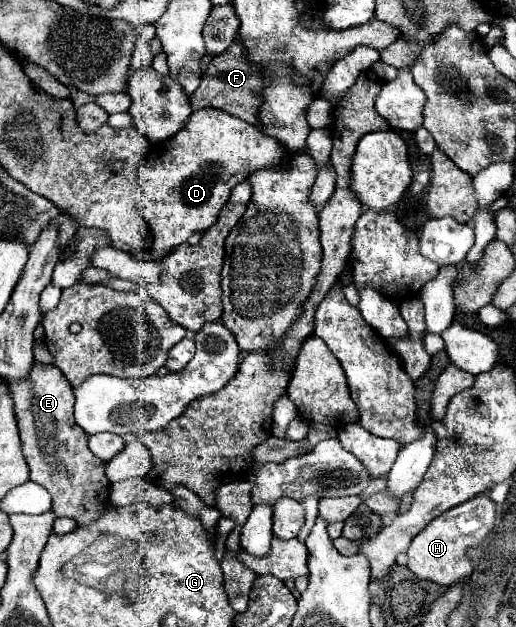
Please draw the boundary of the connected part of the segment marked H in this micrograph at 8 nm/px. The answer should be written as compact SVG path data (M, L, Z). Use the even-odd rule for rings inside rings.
M477 494L475 498L443 512L427 528L423 528L407 550L407 568L421 580L431 580L441 586L451 586L461 578L471 576L471 560L467 556L469 548L477 548L485 536L493 530L495 504L487 494Z

